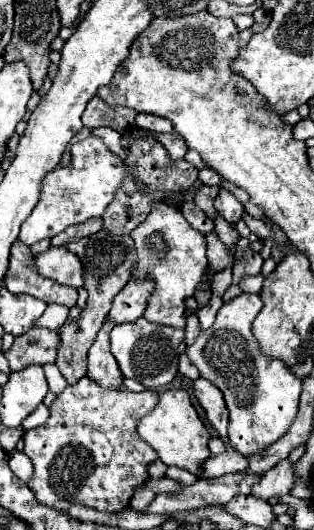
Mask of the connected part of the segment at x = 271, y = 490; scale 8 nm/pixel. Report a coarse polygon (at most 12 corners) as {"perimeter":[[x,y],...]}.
{"perimeter":[[278,462],[260,482],[252,496],[270,500],[284,496],[294,486],[294,464]]}

